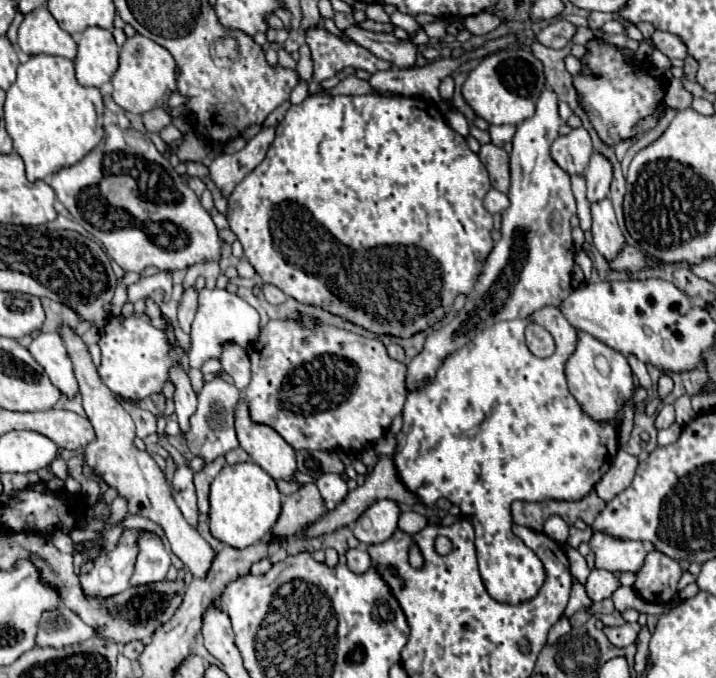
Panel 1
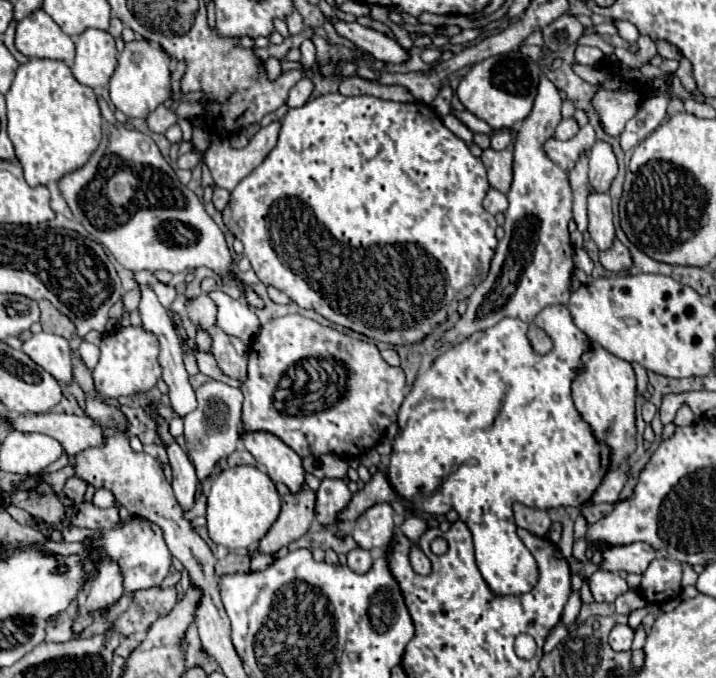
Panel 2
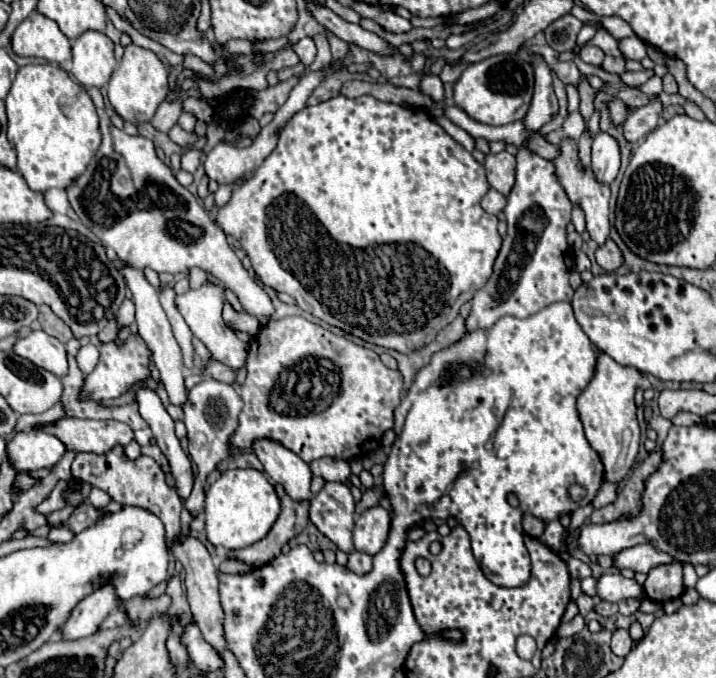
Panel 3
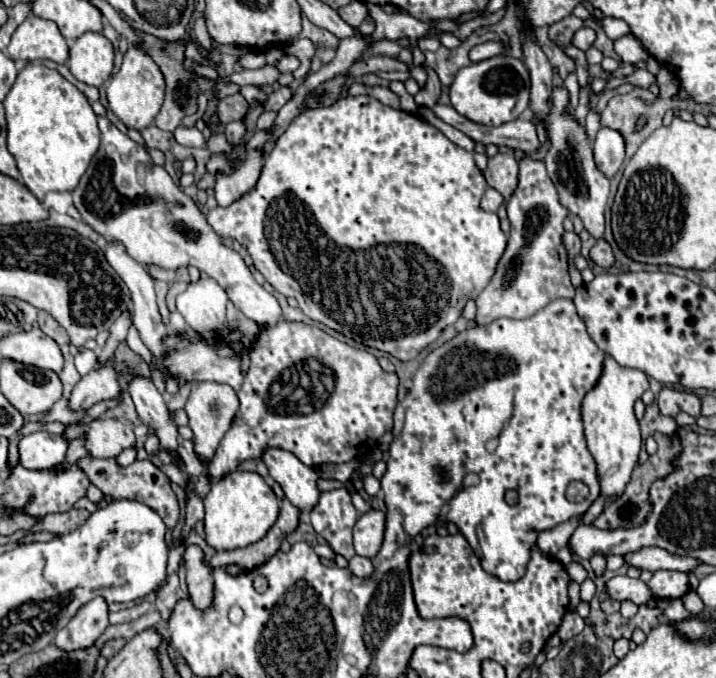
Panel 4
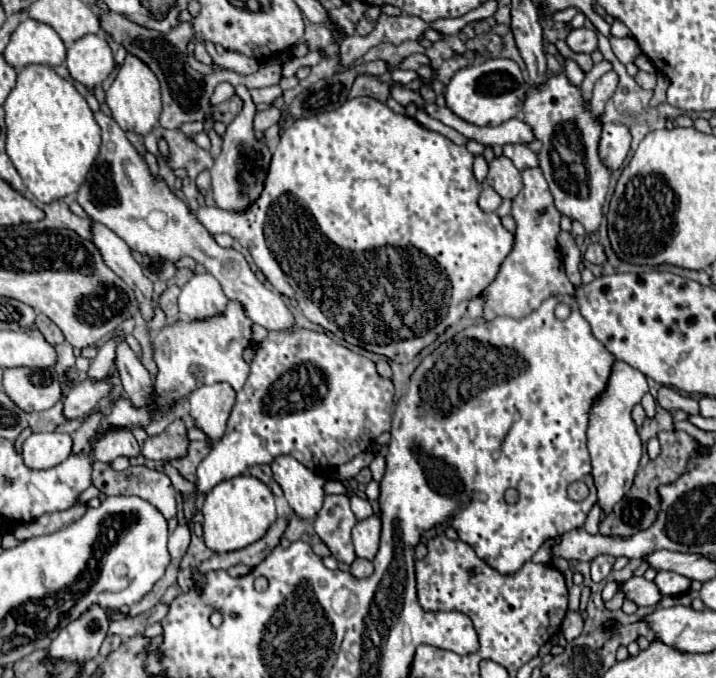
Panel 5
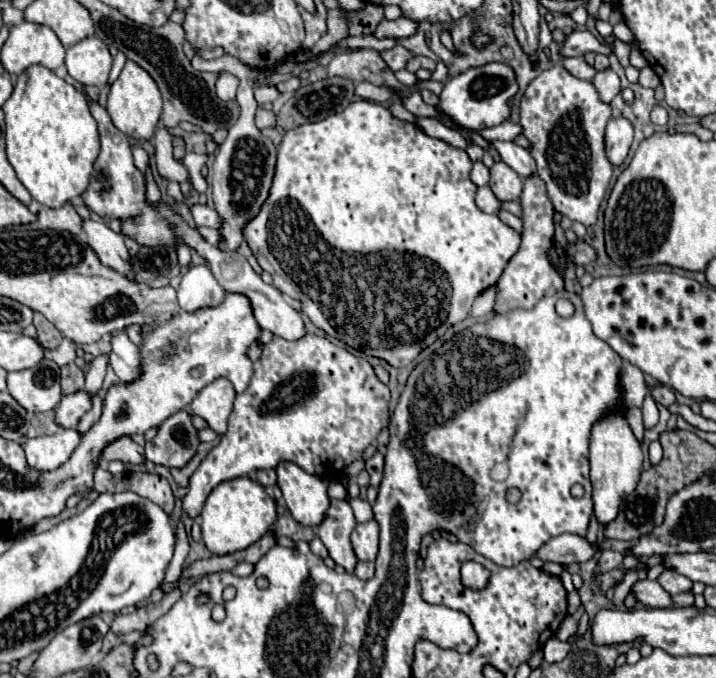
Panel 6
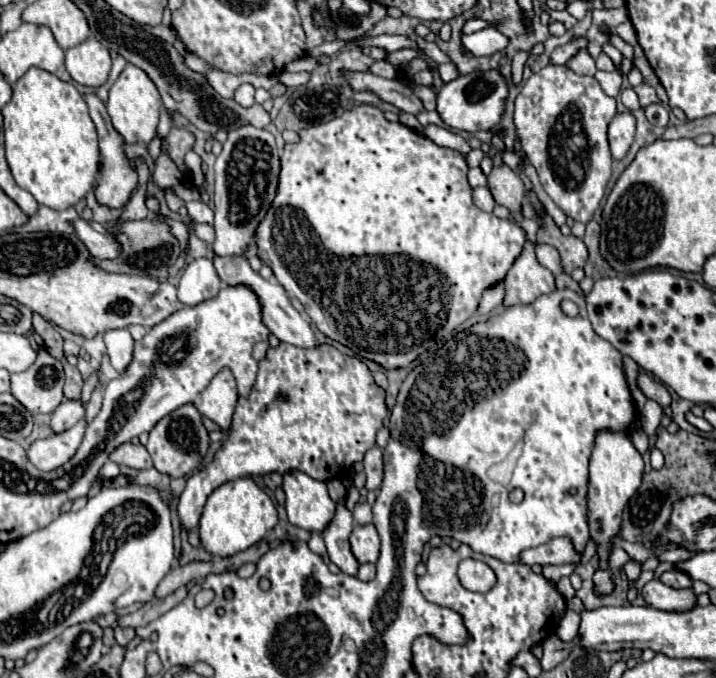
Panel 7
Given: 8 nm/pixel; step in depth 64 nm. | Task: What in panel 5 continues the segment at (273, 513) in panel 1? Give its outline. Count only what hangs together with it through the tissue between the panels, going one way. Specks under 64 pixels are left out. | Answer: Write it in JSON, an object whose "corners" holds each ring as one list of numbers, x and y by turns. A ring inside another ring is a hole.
{"corners":[[240,474,236,478,216,484,204,500,204,542,214,552,232,552,258,542,266,530,276,520,276,506,272,490,258,478,250,474]]}

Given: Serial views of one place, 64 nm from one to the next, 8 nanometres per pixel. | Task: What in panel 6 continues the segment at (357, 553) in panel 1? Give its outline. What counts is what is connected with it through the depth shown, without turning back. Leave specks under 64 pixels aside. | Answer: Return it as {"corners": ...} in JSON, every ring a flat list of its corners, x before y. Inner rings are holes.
{"corners":[[358,562,354,568,354,574,362,580,368,580,374,576,374,562]]}

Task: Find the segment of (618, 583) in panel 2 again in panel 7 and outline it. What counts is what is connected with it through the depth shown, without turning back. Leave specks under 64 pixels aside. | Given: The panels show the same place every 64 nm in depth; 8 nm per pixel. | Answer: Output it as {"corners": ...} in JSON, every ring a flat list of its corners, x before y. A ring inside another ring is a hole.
{"corners":[[650,580,642,590,642,598,648,606,668,612,682,612,696,606,696,594,692,590,674,590,660,580]]}

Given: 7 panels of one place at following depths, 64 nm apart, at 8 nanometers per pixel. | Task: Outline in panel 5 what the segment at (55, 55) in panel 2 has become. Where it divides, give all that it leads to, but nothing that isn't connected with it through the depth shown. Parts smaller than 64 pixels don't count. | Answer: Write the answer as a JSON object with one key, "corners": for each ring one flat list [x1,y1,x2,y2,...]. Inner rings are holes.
{"corners":[[26,18,14,30,4,50,4,58,14,68,22,68,28,64,60,66,66,60,66,48,52,26]]}

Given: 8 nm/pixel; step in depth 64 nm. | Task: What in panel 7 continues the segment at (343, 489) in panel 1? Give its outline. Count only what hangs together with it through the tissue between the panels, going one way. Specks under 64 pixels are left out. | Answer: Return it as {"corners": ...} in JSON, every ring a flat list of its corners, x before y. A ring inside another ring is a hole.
{"corners":[[336,504,336,514,332,522,322,530,322,538,328,548,330,560,346,574,356,576,358,572,358,560,354,558,348,538,354,528,354,518,352,512,344,504]]}

